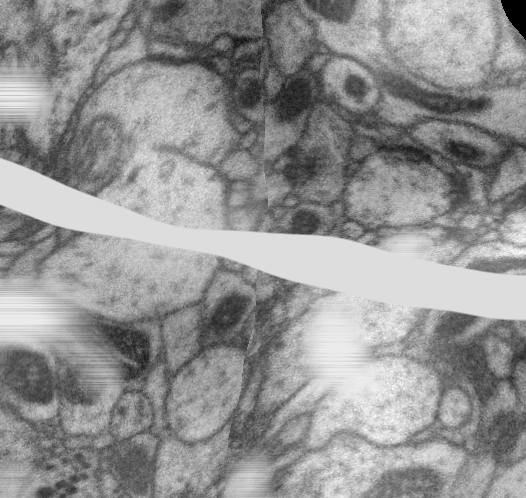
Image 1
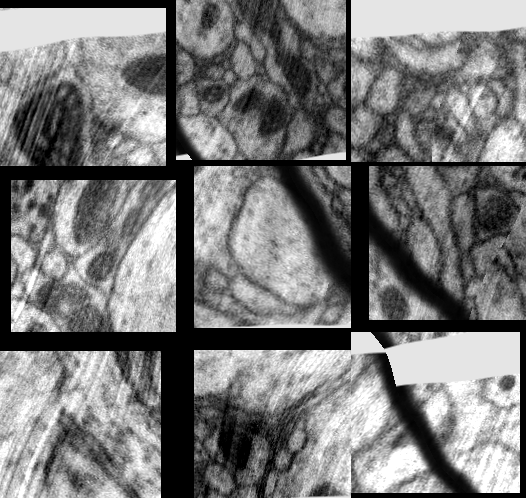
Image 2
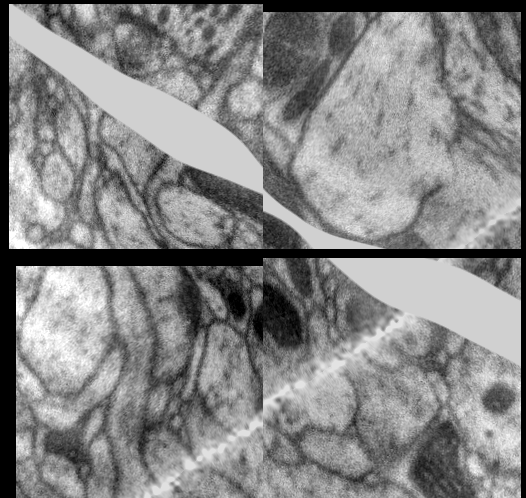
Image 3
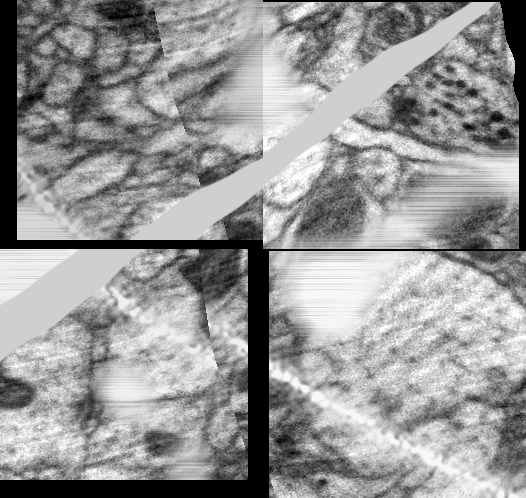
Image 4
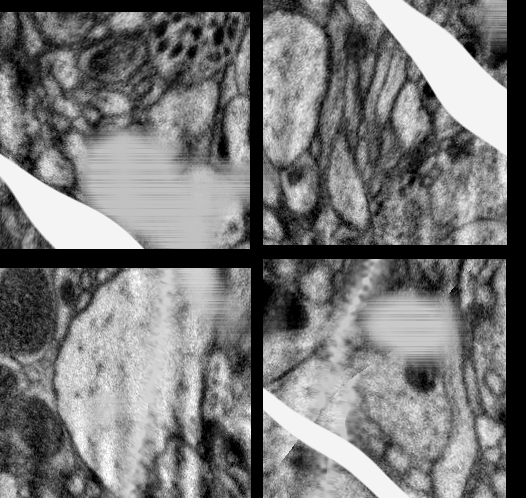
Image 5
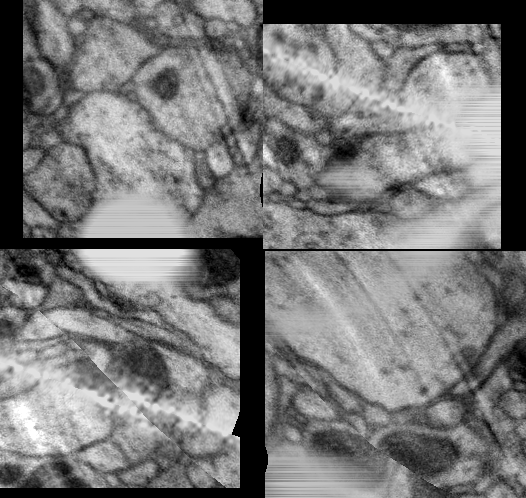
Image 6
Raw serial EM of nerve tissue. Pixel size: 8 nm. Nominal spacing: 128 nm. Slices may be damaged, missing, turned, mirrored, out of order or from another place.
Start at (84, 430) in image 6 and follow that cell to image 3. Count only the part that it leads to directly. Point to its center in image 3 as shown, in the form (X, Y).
(61, 335)

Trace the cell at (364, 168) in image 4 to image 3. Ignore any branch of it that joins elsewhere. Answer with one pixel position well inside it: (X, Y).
(244, 101)

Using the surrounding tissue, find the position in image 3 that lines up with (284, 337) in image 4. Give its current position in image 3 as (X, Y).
(336, 279)

